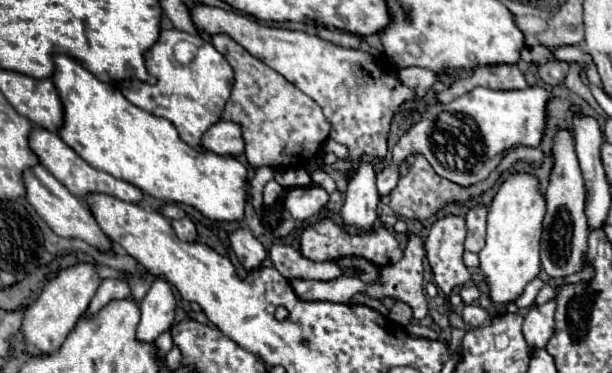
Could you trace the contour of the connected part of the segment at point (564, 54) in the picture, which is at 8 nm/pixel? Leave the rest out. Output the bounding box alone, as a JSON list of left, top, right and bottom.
[551,46,587,62]

